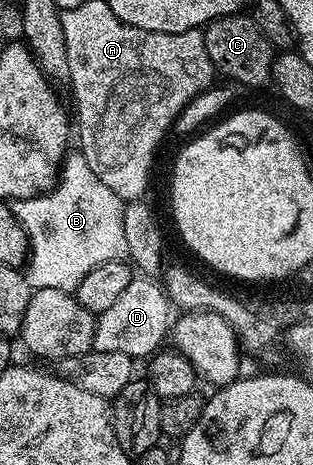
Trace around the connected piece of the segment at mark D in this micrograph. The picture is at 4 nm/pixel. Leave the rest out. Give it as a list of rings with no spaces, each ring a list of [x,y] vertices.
[[[135,275],[125,292],[96,316],[91,347],[96,353],[121,351],[121,355],[129,355],[132,359],[147,359],[168,340],[172,328],[173,306],[167,298],[167,290],[150,276]]]

